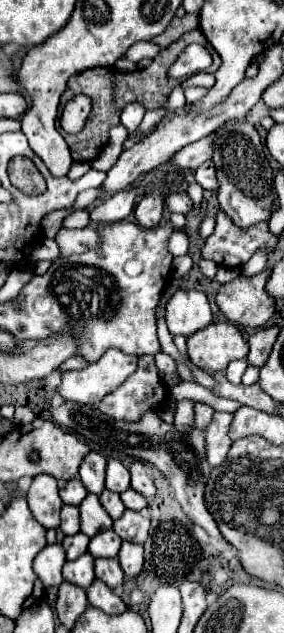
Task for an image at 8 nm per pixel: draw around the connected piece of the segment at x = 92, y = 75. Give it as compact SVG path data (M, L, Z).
M193 30L193 32L187 32L181 40L177 40L175 44L171 44L169 48L165 48L159 56L155 56L155 60L151 62L151 66L147 68L137 68L133 72L119 72L117 68L91 68L91 70L85 70L85 72L79 72L75 74L69 82L67 82L67 90L63 92L61 96L61 102L69 102L71 96L75 94L87 94L91 96L93 100L93 106L91 113L87 118L87 124L85 128L79 132L79 134L65 134L63 132L63 138L67 140L69 148L71 148L71 154L73 154L73 160L75 162L91 162L99 156L99 152L107 146L109 142L109 128L119 124L119 116L121 116L121 110L125 108L125 104L129 102L139 102L143 104L147 110L155 110L155 108L161 108L165 102L167 102L167 96L171 94L171 90L181 82L181 80L173 80L167 76L167 70L169 66L179 58L179 54L189 46L189 44L203 44L211 56L212 64L205 72L215 73L221 65L221 58L214 50L214 48L205 40L203 32L201 30Z

